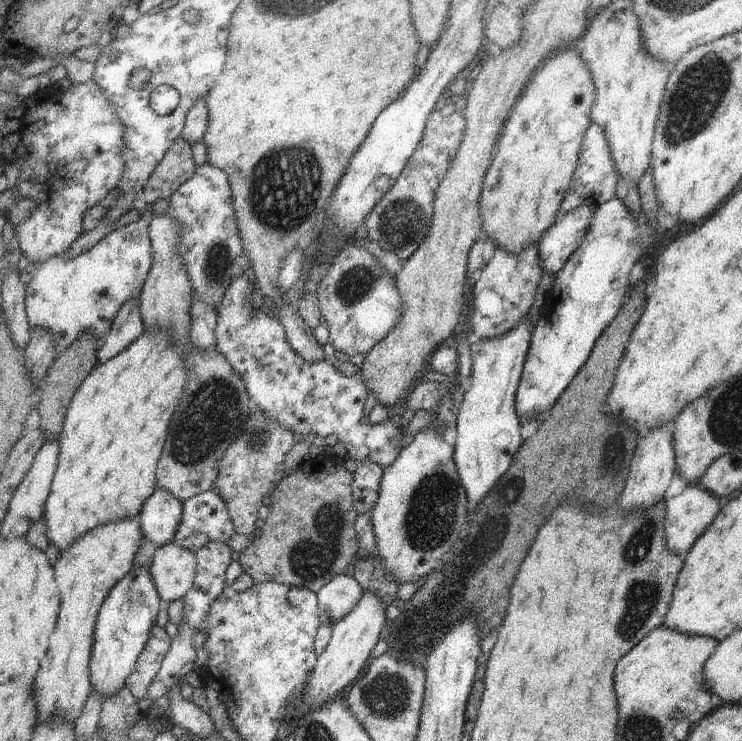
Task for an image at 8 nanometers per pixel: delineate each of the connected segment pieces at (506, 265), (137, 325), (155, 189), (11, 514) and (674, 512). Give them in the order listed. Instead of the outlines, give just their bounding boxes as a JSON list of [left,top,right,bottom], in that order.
[[467,245,543,339],[97,299,145,364],[143,137,196,202],[1,441,59,540],[664,485,723,557]]

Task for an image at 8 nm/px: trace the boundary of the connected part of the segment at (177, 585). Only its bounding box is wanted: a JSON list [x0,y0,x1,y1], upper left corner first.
[148,543,197,600]

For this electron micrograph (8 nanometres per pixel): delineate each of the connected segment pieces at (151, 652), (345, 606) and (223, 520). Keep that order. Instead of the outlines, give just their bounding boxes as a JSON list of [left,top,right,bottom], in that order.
[[125,625,171,700],[316,576,363,628],[173,489,235,544]]

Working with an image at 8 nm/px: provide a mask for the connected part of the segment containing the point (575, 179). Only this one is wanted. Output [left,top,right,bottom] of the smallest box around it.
[560,123,619,212]

